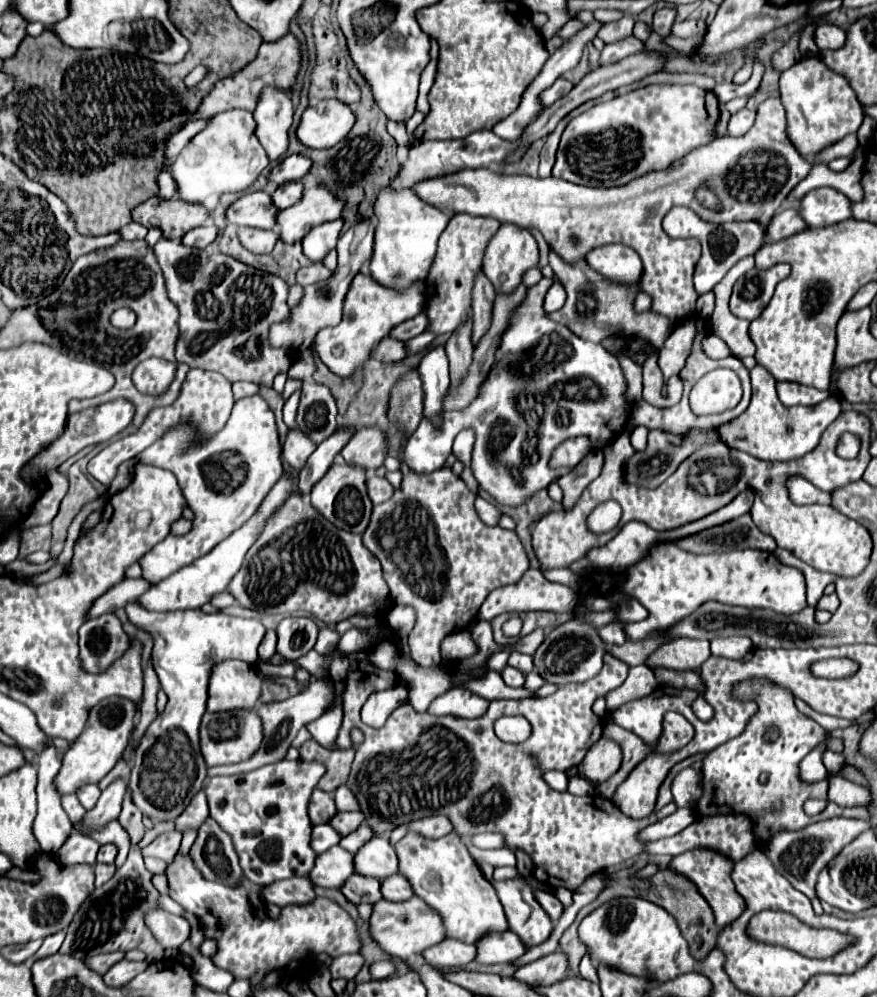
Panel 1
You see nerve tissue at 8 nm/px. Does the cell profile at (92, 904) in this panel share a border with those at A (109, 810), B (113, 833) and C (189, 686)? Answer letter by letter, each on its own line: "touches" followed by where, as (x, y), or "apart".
A: touches (121, 805)
B: touches (129, 839)
C: touches (135, 804)

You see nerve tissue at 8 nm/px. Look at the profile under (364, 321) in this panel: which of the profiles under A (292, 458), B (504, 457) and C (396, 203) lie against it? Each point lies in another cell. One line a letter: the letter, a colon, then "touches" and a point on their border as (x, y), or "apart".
A: apart
B: apart
C: touches (392, 287)

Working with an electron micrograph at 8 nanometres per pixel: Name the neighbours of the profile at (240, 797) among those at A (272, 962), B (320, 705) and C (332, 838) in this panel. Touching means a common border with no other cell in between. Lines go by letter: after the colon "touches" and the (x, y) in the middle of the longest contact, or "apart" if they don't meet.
A: touches (252, 882)
B: touches (248, 771)
C: touches (310, 841)

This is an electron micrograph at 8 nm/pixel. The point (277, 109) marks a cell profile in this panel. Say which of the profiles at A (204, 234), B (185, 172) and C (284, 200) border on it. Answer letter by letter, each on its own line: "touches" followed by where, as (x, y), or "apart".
A: apart
B: touches (258, 139)
C: apart

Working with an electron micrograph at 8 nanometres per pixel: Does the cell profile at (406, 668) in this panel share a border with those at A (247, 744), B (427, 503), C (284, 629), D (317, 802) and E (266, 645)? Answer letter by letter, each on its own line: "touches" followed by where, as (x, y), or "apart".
A: apart
B: touches (420, 664)
C: apart
D: apart
E: apart

